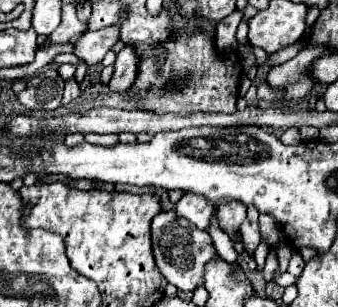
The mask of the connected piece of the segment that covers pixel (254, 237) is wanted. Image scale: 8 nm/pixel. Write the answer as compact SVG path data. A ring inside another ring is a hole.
M248 207L248 217L246 223L242 223L242 243L246 253L252 257L256 247L260 245L260 231L258 231L258 211L254 211L254 207Z

